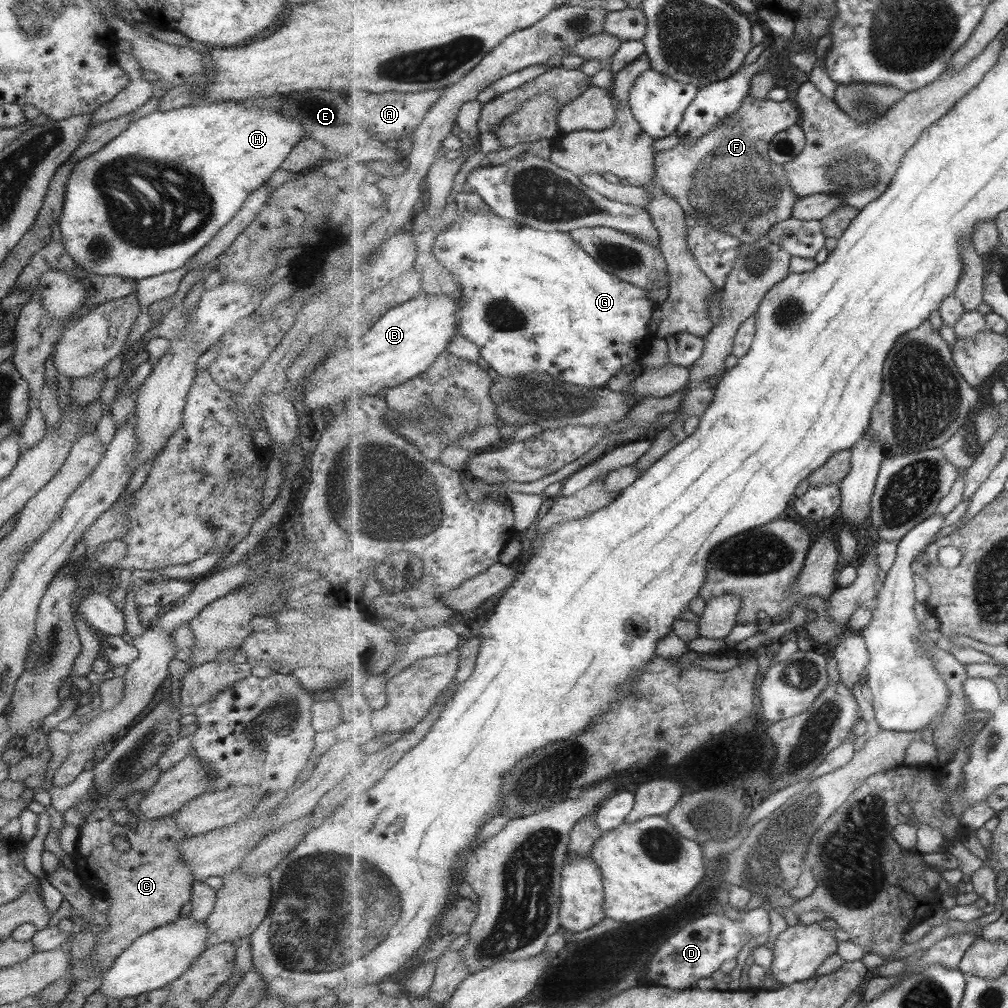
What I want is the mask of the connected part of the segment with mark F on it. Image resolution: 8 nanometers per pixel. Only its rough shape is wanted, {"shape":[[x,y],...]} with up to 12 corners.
{"shape":[[750,93],[693,146],[657,154],[656,180],[701,225],[770,233],[815,259],[821,220],[774,138],[800,105]]}

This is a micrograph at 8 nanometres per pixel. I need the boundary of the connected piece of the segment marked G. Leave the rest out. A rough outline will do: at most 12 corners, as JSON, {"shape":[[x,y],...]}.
{"shape":[[470,211],[436,258],[507,378],[608,387],[647,289],[571,232]]}

